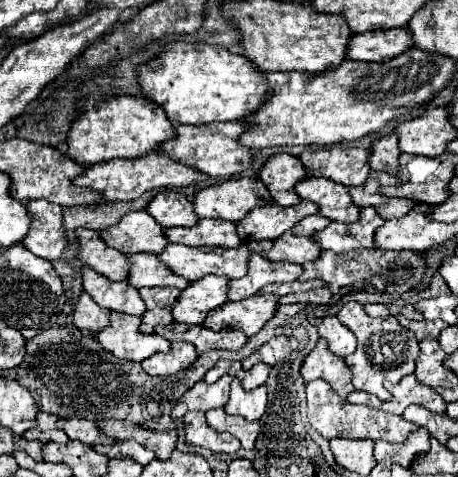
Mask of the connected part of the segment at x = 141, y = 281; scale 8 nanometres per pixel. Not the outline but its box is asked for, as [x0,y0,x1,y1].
[127,254,189,290]

